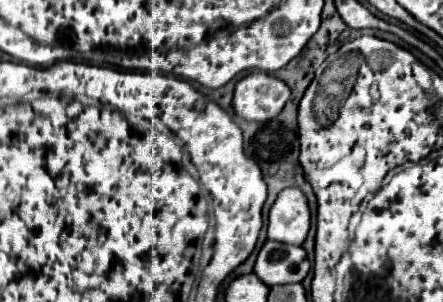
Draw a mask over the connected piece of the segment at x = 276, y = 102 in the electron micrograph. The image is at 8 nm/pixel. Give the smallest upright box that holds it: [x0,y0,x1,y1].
[234,72,290,122]

